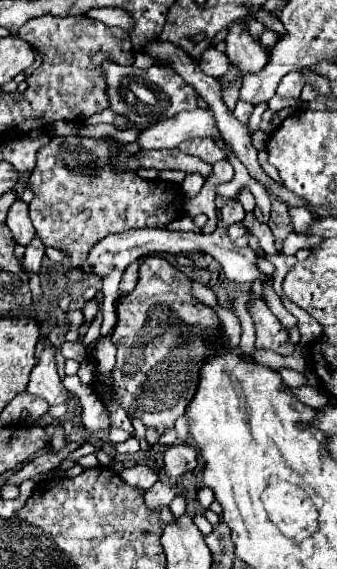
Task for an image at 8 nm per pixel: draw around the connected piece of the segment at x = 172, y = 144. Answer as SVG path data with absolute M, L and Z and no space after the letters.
M193 110L181 112L165 122L157 122L139 132L137 144L141 150L163 150L163 148L177 148L181 142L189 138L205 138L205 136L219 136L217 126L213 126L213 114L209 110Z

